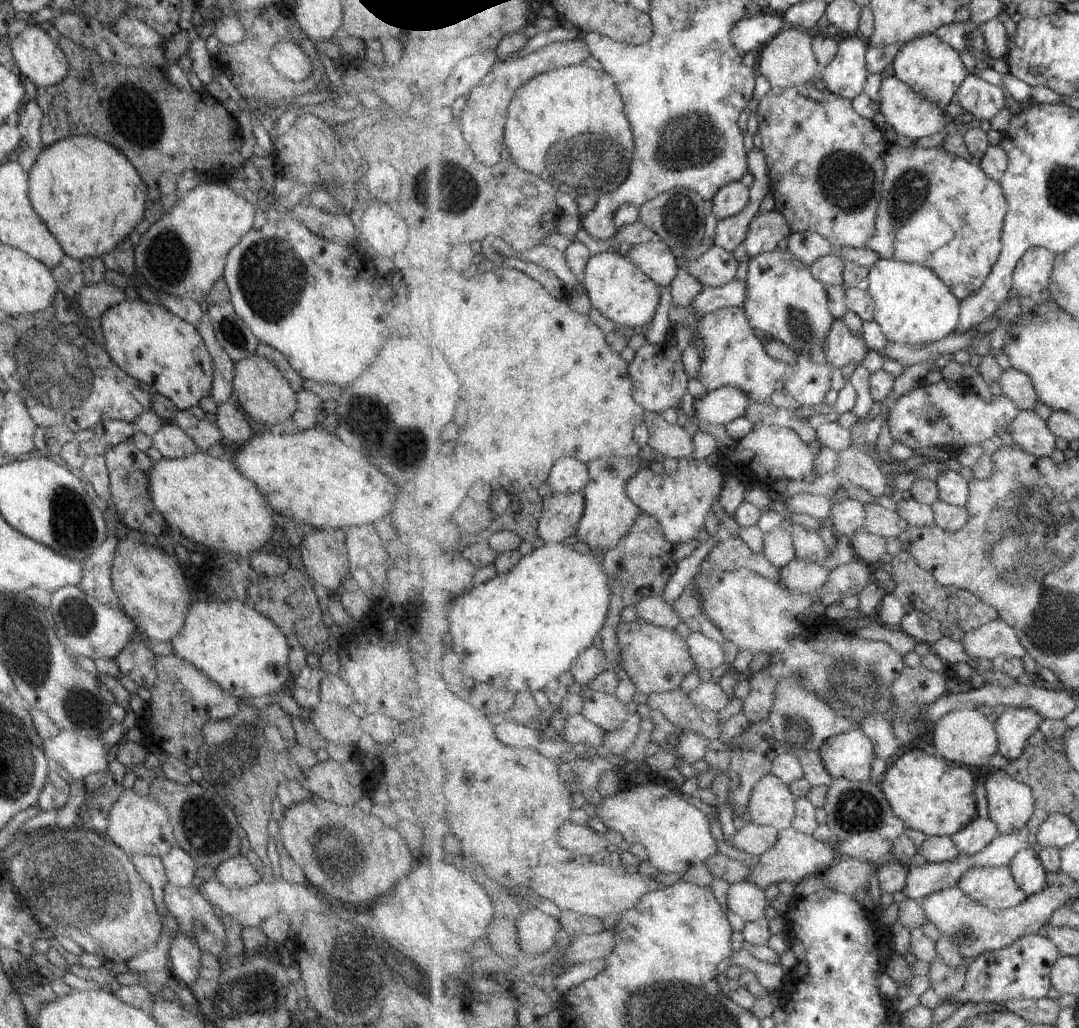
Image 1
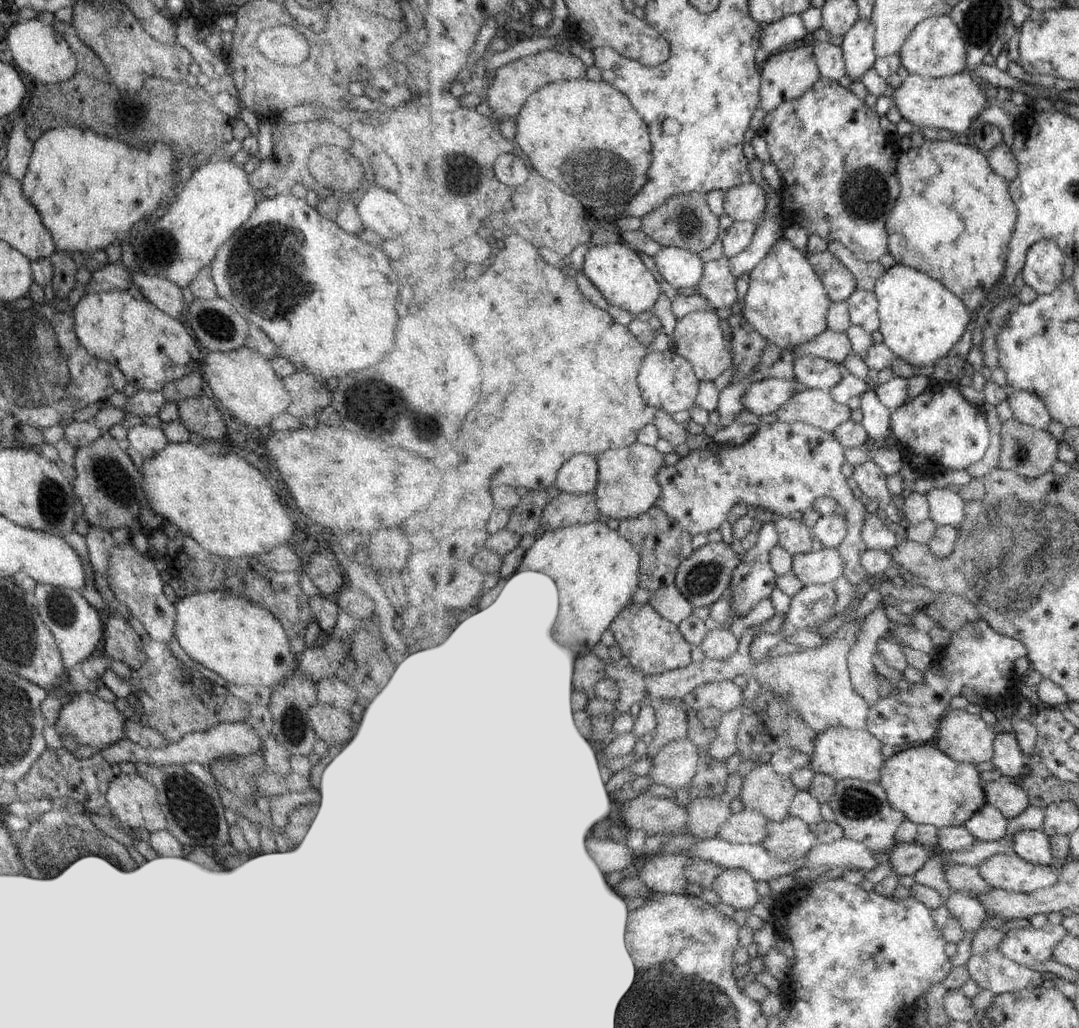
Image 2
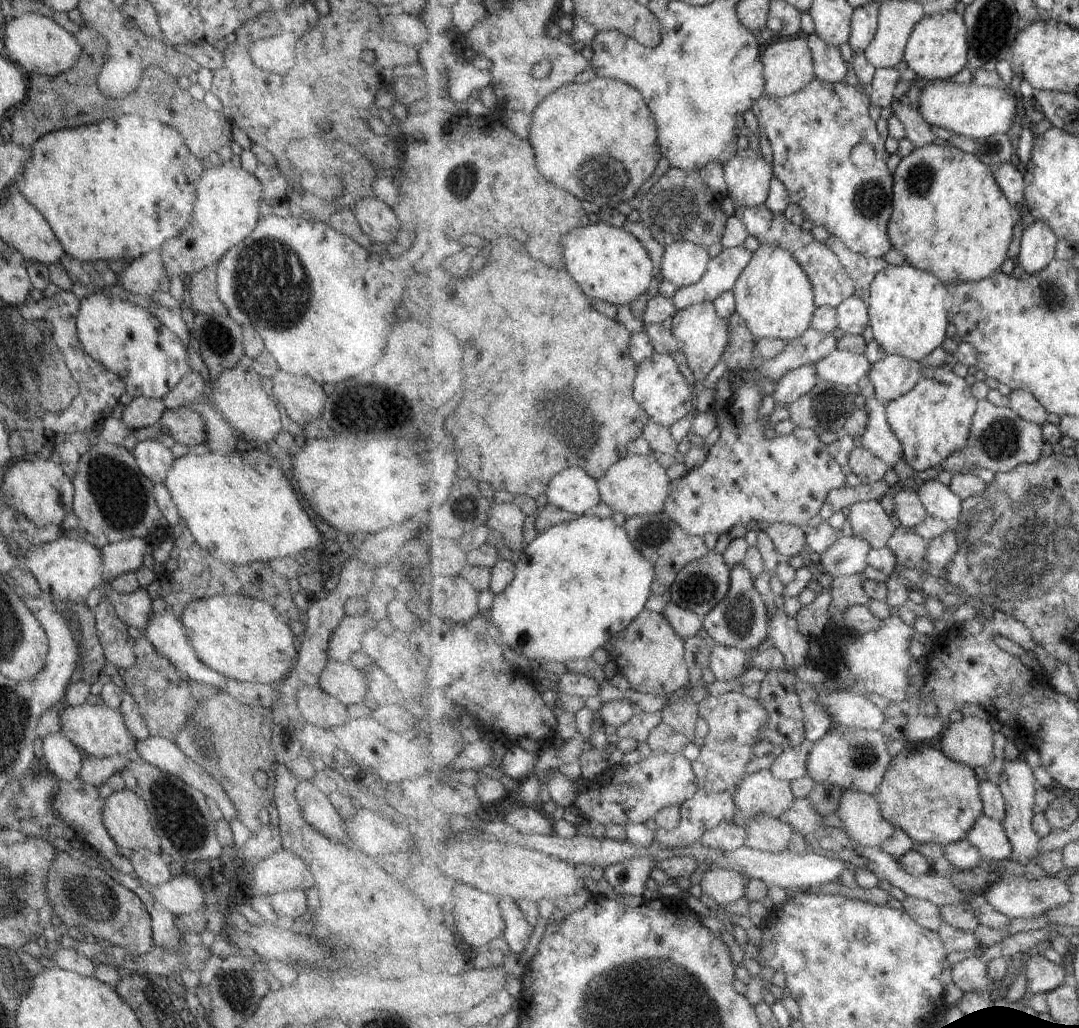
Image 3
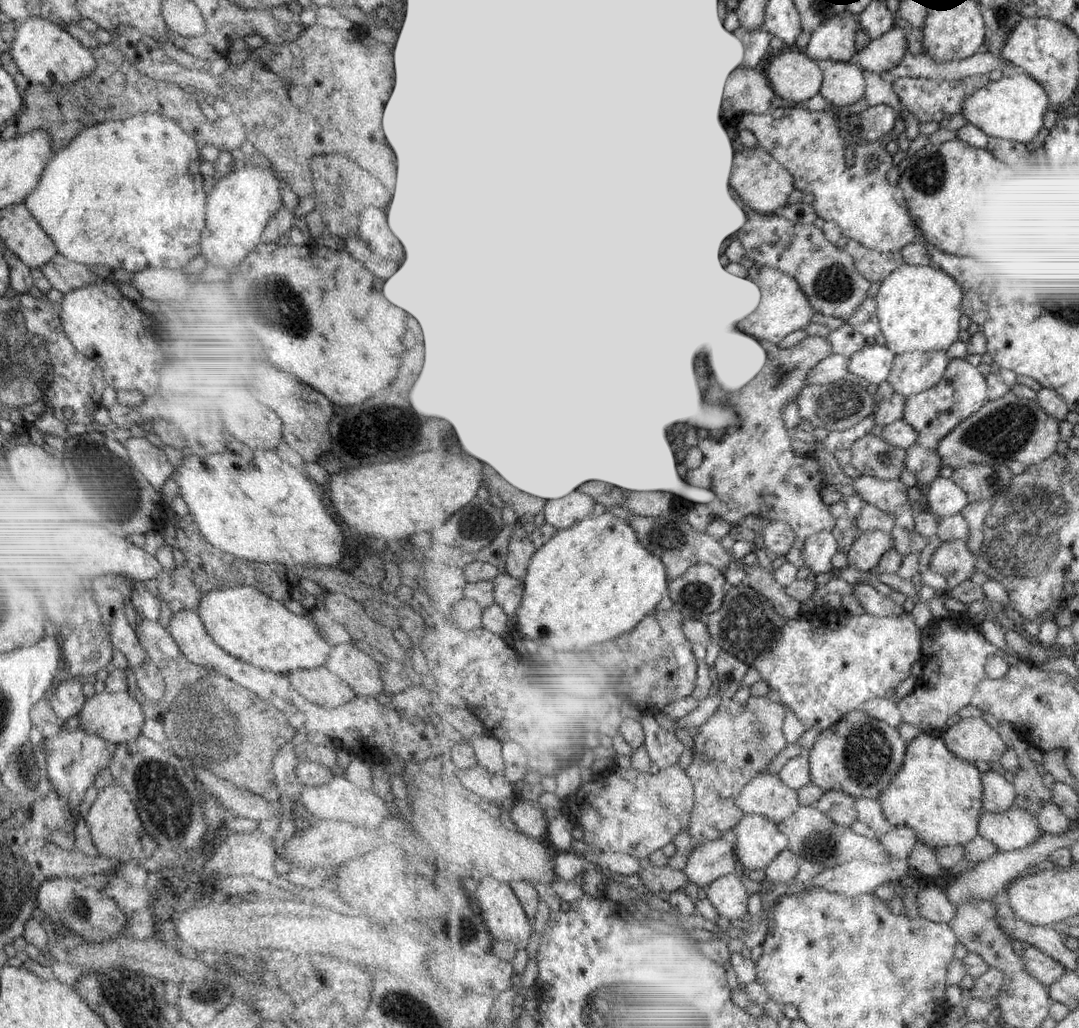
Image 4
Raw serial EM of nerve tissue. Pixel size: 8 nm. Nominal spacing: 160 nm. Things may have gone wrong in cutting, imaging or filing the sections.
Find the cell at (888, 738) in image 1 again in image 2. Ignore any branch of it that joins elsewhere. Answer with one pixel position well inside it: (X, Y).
(862, 660)

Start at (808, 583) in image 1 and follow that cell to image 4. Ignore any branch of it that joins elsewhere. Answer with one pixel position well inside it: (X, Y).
(865, 553)

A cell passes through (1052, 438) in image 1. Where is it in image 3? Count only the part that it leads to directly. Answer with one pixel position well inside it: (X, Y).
(1000, 441)

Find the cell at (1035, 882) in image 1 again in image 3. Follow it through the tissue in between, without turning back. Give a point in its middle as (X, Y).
(1017, 782)

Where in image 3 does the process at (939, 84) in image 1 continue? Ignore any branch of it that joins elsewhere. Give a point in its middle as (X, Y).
(940, 49)

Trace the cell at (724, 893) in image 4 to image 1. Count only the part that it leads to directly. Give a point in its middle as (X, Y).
(744, 899)

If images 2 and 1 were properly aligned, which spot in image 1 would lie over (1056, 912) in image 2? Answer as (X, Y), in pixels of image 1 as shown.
(1046, 932)

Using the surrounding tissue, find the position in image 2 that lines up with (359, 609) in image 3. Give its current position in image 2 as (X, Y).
(363, 610)

